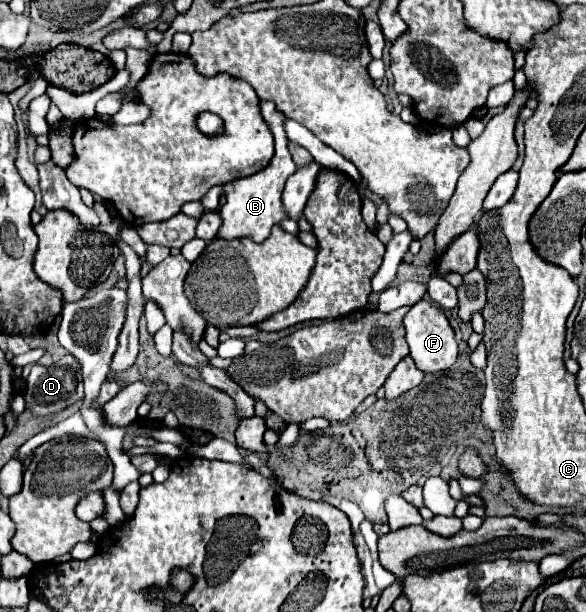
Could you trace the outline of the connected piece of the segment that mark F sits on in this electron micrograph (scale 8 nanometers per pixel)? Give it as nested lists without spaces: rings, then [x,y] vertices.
[[[419,300],[405,316],[405,330],[407,330],[407,344],[411,348],[411,358],[415,360],[417,368],[425,374],[435,374],[435,372],[443,372],[449,370],[455,360],[457,360],[457,340],[455,340],[455,332],[449,326],[447,316],[443,314],[443,310],[427,300]]]

